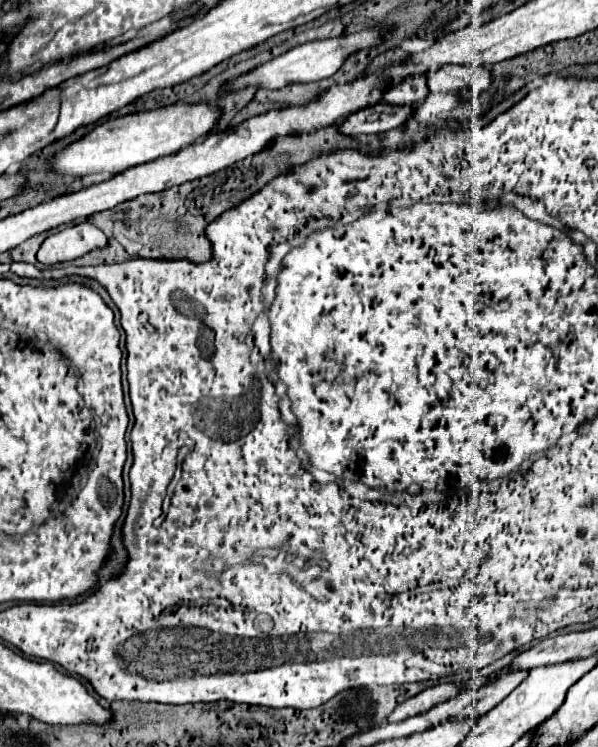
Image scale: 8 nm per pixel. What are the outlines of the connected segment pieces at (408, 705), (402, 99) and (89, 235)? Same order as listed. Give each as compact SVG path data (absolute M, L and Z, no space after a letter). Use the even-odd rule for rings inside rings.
M437 685L435 687L429 687L425 691L421 691L419 695L407 699L405 703L401 703L393 713L391 713L391 719L387 719L387 723L395 723L399 719L407 719L411 715L419 715L427 709L431 709L433 705L437 705L441 699L439 699L439 689Z
M419 75L419 79L407 79L407 83L399 83L399 87L391 87L387 95L383 95L385 103L391 105L417 105L429 95L425 77Z
M79 223L65 227L49 235L37 251L37 261L43 265L55 265L63 261L79 259L95 249L107 247L107 235L91 223Z

